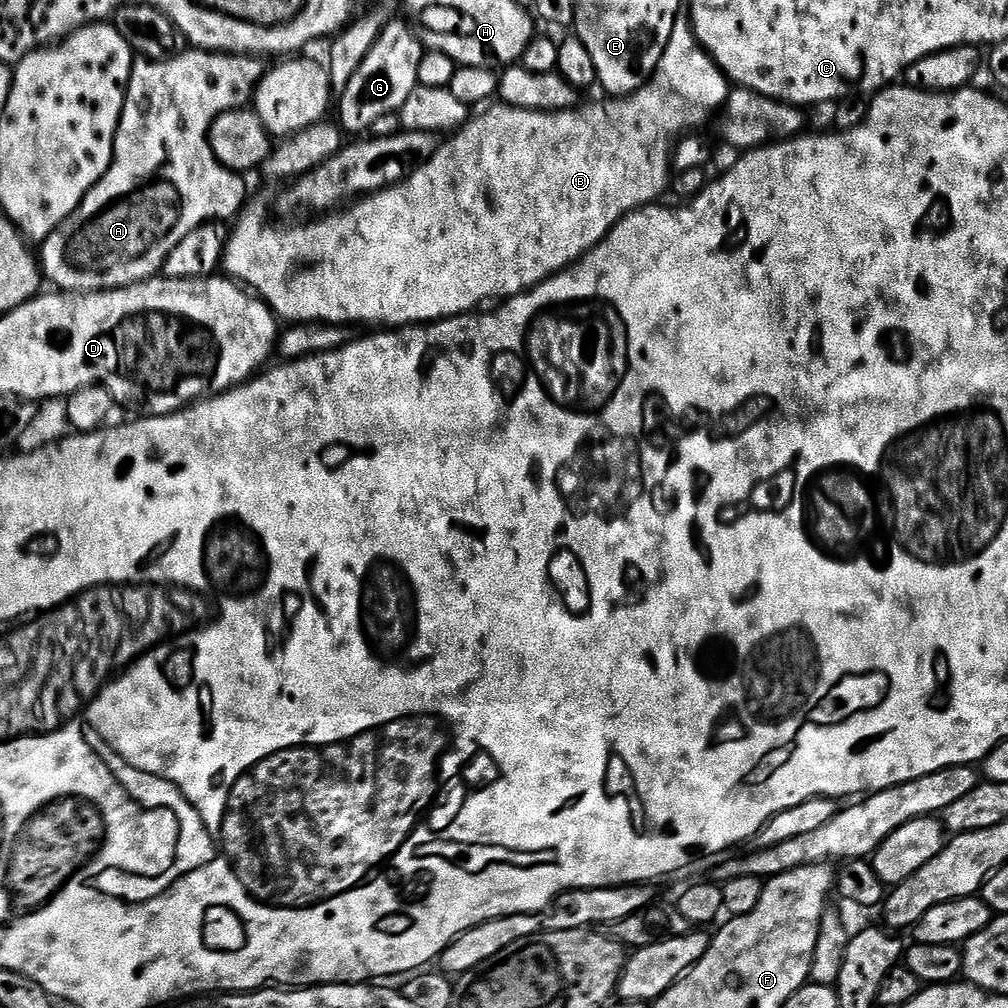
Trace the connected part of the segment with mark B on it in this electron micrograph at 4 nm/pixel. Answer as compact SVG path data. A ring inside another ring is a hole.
M682 14L674 22L674 34L670 34L670 42L666 46L666 50L662 54L662 62L658 62L656 72L650 77L646 83L637 92L632 92L628 96L618 96L615 98L605 99L605 104L588 104L568 108L565 112L531 112L530 110L518 110L511 108L509 104L500 102L497 103L497 108L489 110L485 116L476 116L464 129L461 127L451 138L453 140L445 139L440 145L440 149L434 154L434 158L430 162L426 162L419 168L418 171L412 172L406 177L401 184L391 184L388 188L384 188L381 192L373 192L363 198L357 199L355 202L349 203L343 210L337 210L331 214L325 214L319 218L313 219L311 222L305 223L303 226L292 226L296 228L271 228L268 225L268 212L260 204L249 203L247 207L241 211L238 219L235 221L236 229L231 229L230 235L224 245L224 258L222 261L222 268L231 279L239 282L241 285L247 286L255 295L259 296L281 321L288 320L292 324L315 324L317 322L322 324L343 324L345 326L357 326L356 324L380 324L376 326L415 326L417 324L427 324L437 320L448 320L452 316L463 316L465 314L472 314L477 311L487 300L492 300L495 296L499 298L511 298L519 296L522 292L527 292L529 288L536 287L543 280L549 280L550 277L556 275L558 272L563 272L564 269L572 267L581 256L586 255L594 246L598 246L598 242L602 242L602 238L606 238L606 234L610 234L610 230L622 219L623 216L628 216L635 212L638 208L646 208L657 203L656 200L665 191L670 188L670 177L674 172L674 149L678 141L685 134L691 133L693 130L700 130L700 127L707 122L708 119L715 117L717 113L723 109L724 104L728 100L730 91L730 81L724 75L723 70L712 61L712 55L700 45L700 40L694 33L692 33L692 21L687 15Z

